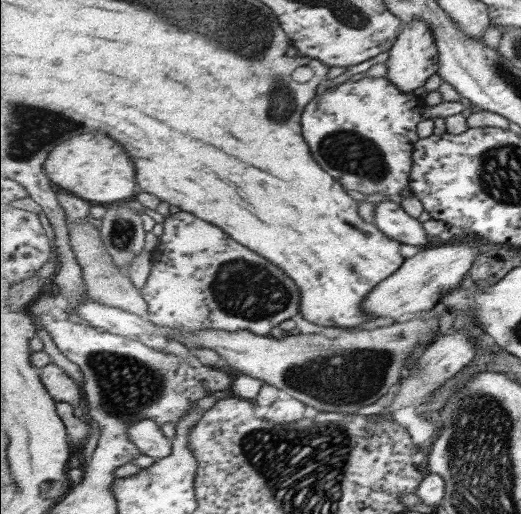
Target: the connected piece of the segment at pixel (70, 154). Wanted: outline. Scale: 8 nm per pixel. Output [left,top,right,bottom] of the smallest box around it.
[45,132,138,206]

